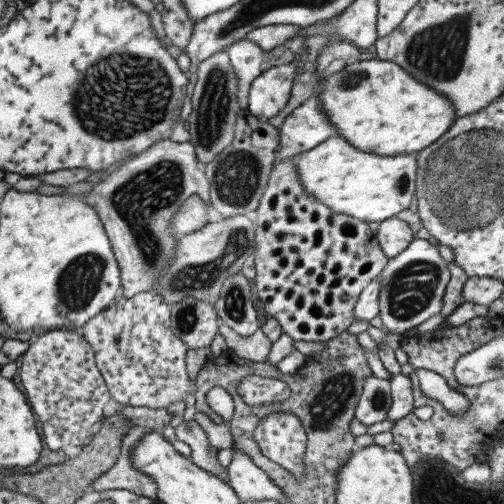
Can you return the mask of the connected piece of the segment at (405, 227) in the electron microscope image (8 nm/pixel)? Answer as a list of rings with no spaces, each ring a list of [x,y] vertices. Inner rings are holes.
[[[397,216],[380,222],[376,238],[388,258],[398,256],[415,239],[410,225]]]

